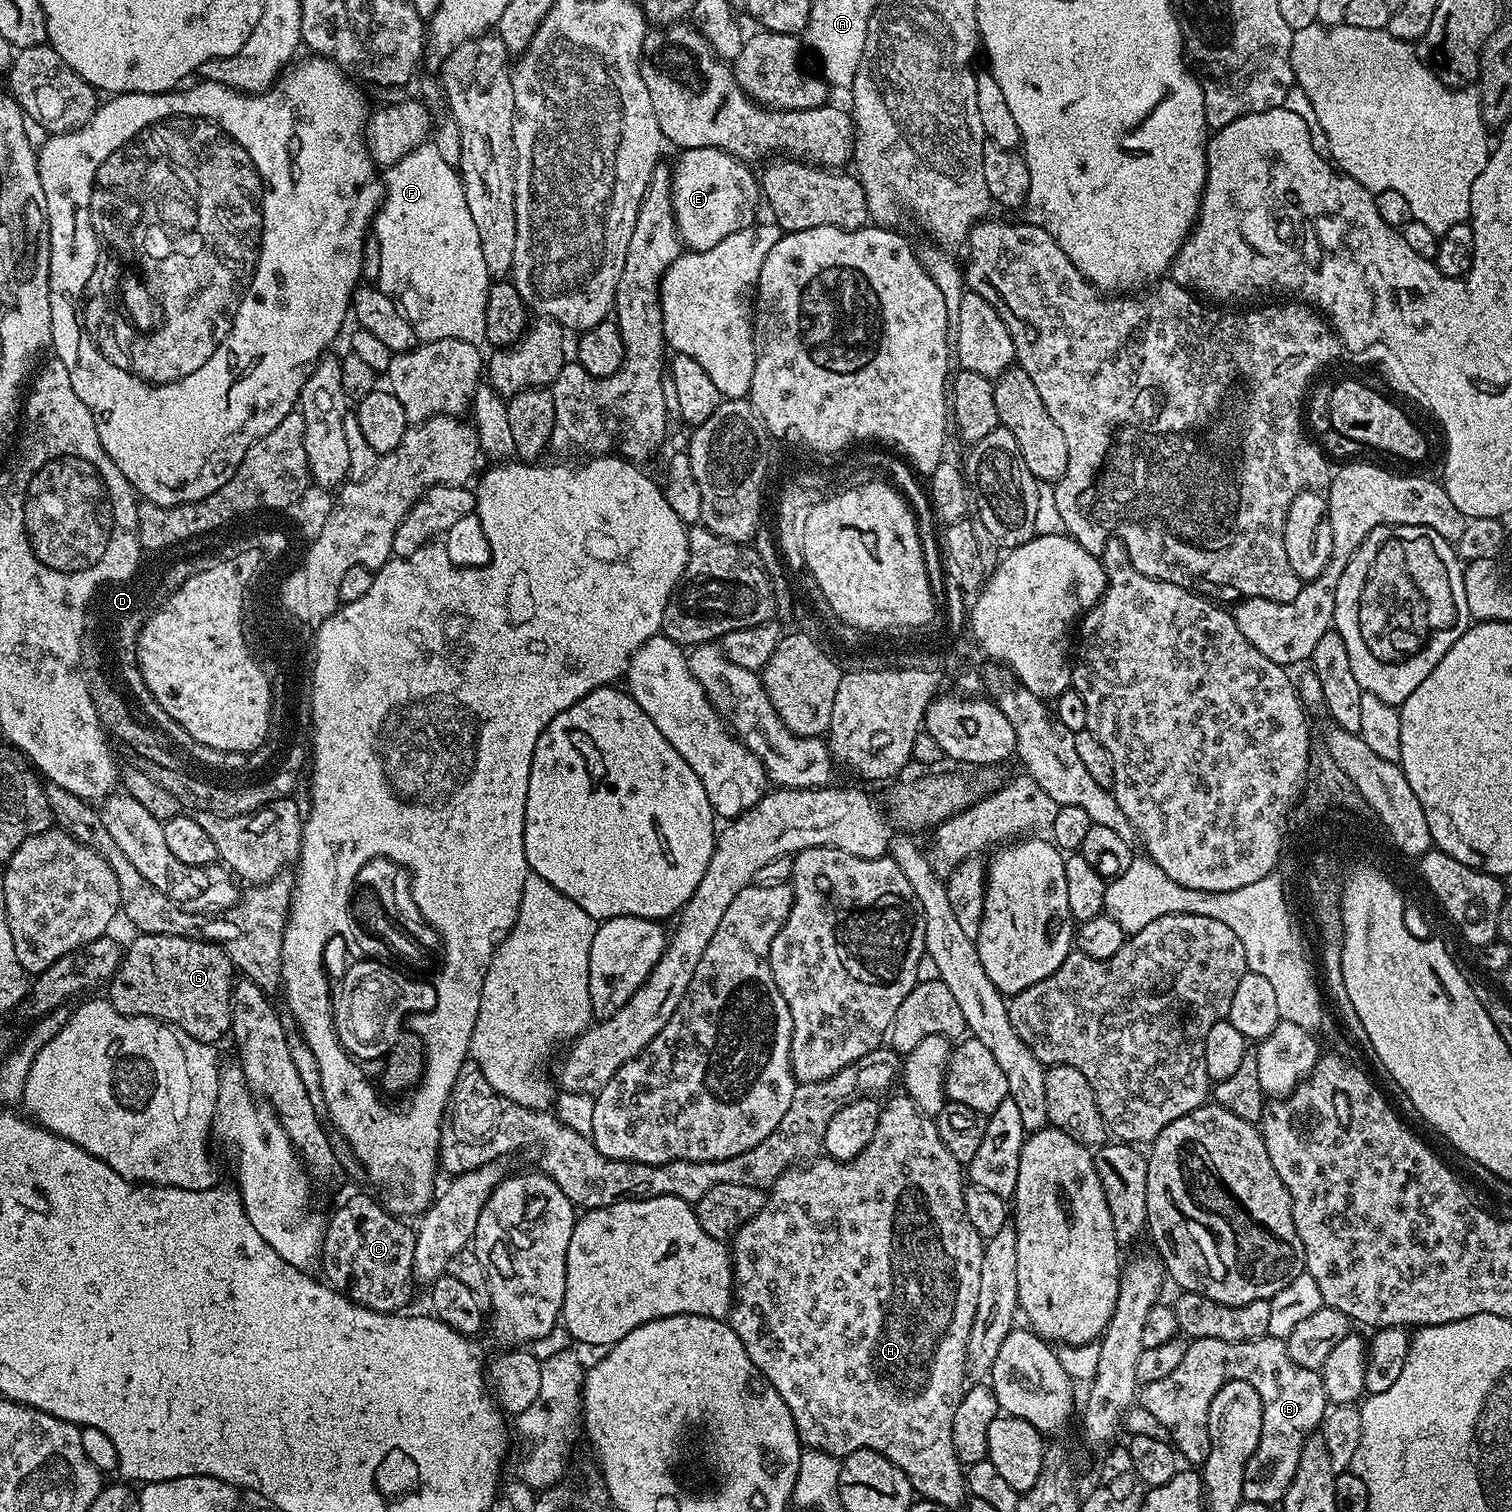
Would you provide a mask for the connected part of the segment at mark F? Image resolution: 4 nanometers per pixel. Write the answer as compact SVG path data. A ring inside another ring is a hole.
M425 142L408 152L398 163L389 165L383 173L382 182L384 198L372 227L374 238L379 242L377 288L400 305L419 341L458 339L481 347L486 342L486 302L492 277L483 259L478 231L468 210L459 171L443 161L434 142Z

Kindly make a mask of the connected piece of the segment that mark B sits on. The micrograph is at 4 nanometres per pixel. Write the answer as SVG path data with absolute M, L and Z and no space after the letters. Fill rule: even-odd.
M1264 1336L1254 1342L1222 1342L1222 1338L1198 1338L1189 1343L1182 1363L1166 1378L1158 1378L1154 1382L1143 1385L1138 1392L1138 1404L1154 1414L1159 1422L1170 1430L1170 1441L1177 1453L1189 1460L1189 1465L1203 1465L1208 1456L1208 1448L1212 1440L1208 1436L1208 1411L1210 1402L1218 1390L1231 1380L1244 1380L1262 1398L1262 1434L1254 1454L1244 1471L1244 1499L1254 1503L1276 1506L1281 1503L1294 1478L1294 1470L1298 1470L1298 1458L1302 1454L1302 1446L1308 1435L1321 1427L1330 1401L1322 1386L1322 1378L1315 1368L1298 1366L1290 1358L1288 1345L1276 1336Z

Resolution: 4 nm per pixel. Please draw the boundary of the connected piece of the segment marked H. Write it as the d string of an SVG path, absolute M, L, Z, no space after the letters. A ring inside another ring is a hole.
M899 1094L893 1098L889 1104L885 1103L880 1110L878 1126L874 1130L874 1138L859 1152L852 1160L834 1160L831 1156L824 1154L803 1166L793 1166L788 1171L782 1173L770 1186L764 1205L754 1214L754 1218L745 1220L741 1228L736 1229L730 1240L730 1255L732 1258L732 1310L730 1313L730 1323L734 1334L742 1338L742 1346L746 1346L746 1354L750 1354L750 1362L754 1362L756 1369L768 1379L778 1390L782 1402L790 1410L794 1418L796 1433L800 1436L801 1445L809 1448L817 1448L823 1452L828 1452L834 1457L843 1458L850 1453L856 1452L859 1448L869 1448L878 1454L882 1454L898 1470L902 1470L910 1478L913 1493L919 1494L925 1500L942 1502L949 1510L956 1510L956 1507L963 1505L966 1500L966 1472L962 1467L960 1459L956 1457L954 1450L954 1410L958 1410L958 1402L963 1398L966 1391L966 1377L968 1374L968 1350L967 1342L970 1338L970 1326L974 1326L974 1310L978 1306L978 1282L982 1282L982 1258L984 1257L985 1241L970 1226L966 1218L964 1209L964 1189L966 1187L966 1176L962 1171L962 1165L956 1161L954 1154L942 1146L942 1138L938 1138L936 1121L925 1112L920 1111L920 1107L911 1100L907 1094Z

